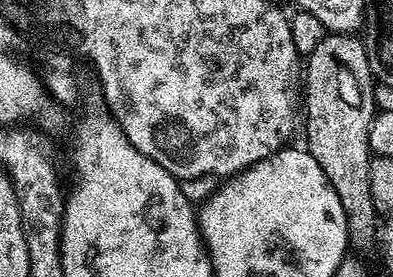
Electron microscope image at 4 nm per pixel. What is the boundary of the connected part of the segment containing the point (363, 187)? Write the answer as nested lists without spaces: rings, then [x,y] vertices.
[[[327,34],[315,49],[308,55],[307,66],[304,66],[304,110],[310,114],[310,129],[307,130],[305,147],[316,158],[316,162],[324,170],[332,182],[336,194],[340,194],[340,202],[346,211],[346,225],[350,231],[350,244],[353,247],[366,248],[376,240],[376,209],[370,193],[370,125],[376,115],[376,105],[369,91],[362,89],[362,84],[370,80],[372,60],[368,48],[358,41],[354,34]]]

